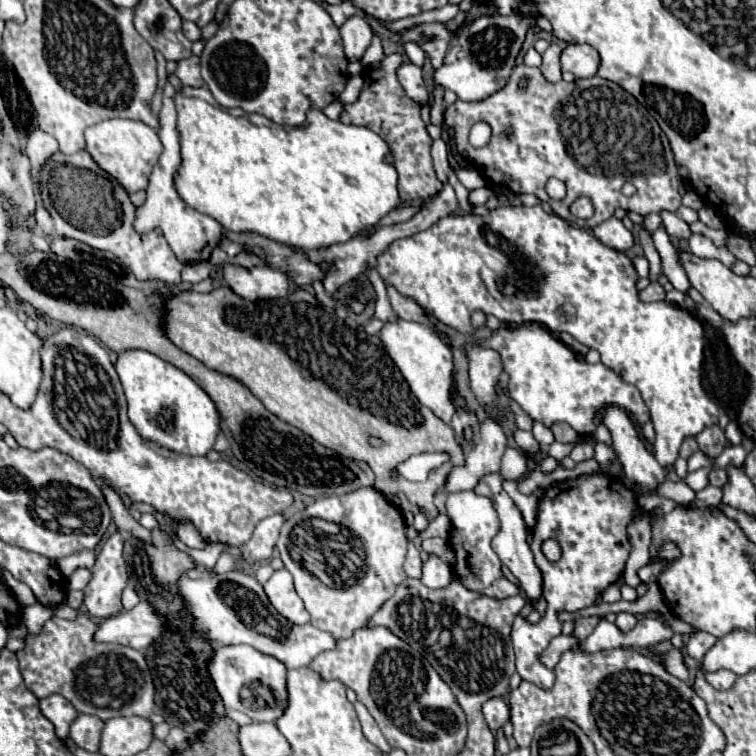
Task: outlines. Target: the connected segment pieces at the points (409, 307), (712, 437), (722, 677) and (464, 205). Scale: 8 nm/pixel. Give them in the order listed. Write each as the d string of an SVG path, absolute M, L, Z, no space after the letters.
M387 286L387 294L389 294L389 300L391 300L391 306L393 310L399 314L401 320L413 320L413 322L427 322L427 316L425 312L409 298L401 296L393 286Z
M709 426L705 428L703 432L697 434L697 444L699 444L699 450L709 456L711 460L715 460L723 450L725 450L725 444L727 444L727 438L723 434L723 430L719 426Z
M717 670L717 672L703 672L705 674L705 678L707 678L707 682L713 686L713 688L717 688L717 690L729 690L729 688L733 688L733 684L737 682L737 674L735 672L729 672L729 670Z
M451 168L450 170L448 183L453 187L458 199L459 208L462 211L480 216L486 215L490 212L484 205L483 205L483 213L479 213L479 207L469 205L468 202L469 191L459 182L454 173L453 168Z

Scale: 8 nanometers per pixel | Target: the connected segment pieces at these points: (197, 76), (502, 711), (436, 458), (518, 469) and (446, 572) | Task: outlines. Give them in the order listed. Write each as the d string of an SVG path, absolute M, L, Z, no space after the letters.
M189 56L185 60L177 62L177 78L185 84L185 86L203 86L203 78L201 78L201 58L199 56Z
M493 696L483 704L483 714L489 728L495 732L509 720L509 706L503 702L501 696Z
M423 452L417 456L411 456L409 460L401 462L395 470L393 470L393 478L403 476L407 480L425 480L427 474L445 464L445 460L449 460L449 456L445 456L445 452Z
M513 448L505 450L501 474L507 480L519 480L521 476L527 474L527 464L525 464L525 458L519 454L519 450L513 450Z
M431 554L431 558L423 564L423 576L421 576L421 582L427 586L427 588L433 588L433 590L441 590L441 588L447 588L453 580L453 572L451 568L437 556Z

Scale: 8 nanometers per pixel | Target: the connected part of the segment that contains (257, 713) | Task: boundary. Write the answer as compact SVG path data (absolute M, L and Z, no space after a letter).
M221 646L209 658L209 676L225 704L225 708L239 710L255 722L277 720L287 706L285 666L273 656L265 656L251 646Z

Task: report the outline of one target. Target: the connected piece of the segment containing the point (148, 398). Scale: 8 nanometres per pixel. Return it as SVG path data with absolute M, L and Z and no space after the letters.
M145 350L121 352L115 370L127 396L129 420L141 436L187 456L205 456L213 448L219 414L213 400L185 372Z

